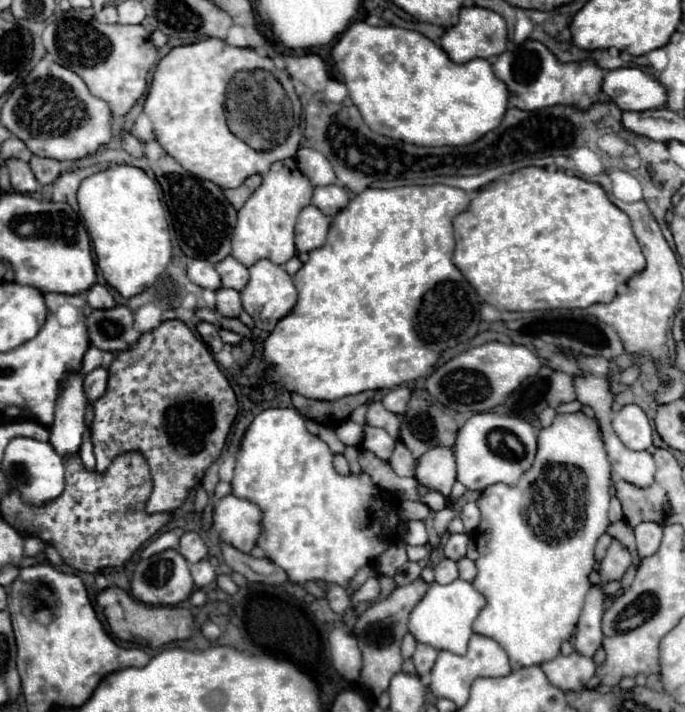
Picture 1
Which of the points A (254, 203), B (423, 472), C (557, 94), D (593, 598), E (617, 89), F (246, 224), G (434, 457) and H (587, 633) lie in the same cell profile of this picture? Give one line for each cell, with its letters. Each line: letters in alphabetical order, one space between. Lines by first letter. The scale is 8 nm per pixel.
A F
B G
C
D H
E

